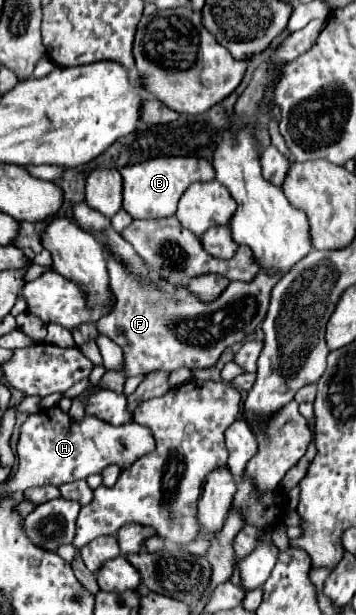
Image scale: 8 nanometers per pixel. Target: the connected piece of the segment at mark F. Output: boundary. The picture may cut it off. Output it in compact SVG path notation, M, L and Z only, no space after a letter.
M115 255L107 257L107 269L117 303L111 315L97 321L97 329L123 349L125 371L107 371L99 387L119 393L123 393L125 379L133 375L145 375L157 369L175 371L179 367L193 371L215 365L227 347L247 339L261 325L269 307L271 289L279 281L279 275L259 271L253 281L231 281L217 299L201 301L189 287L171 289L171 293L161 289L165 281L157 273L149 271L149 279L135 275Z

